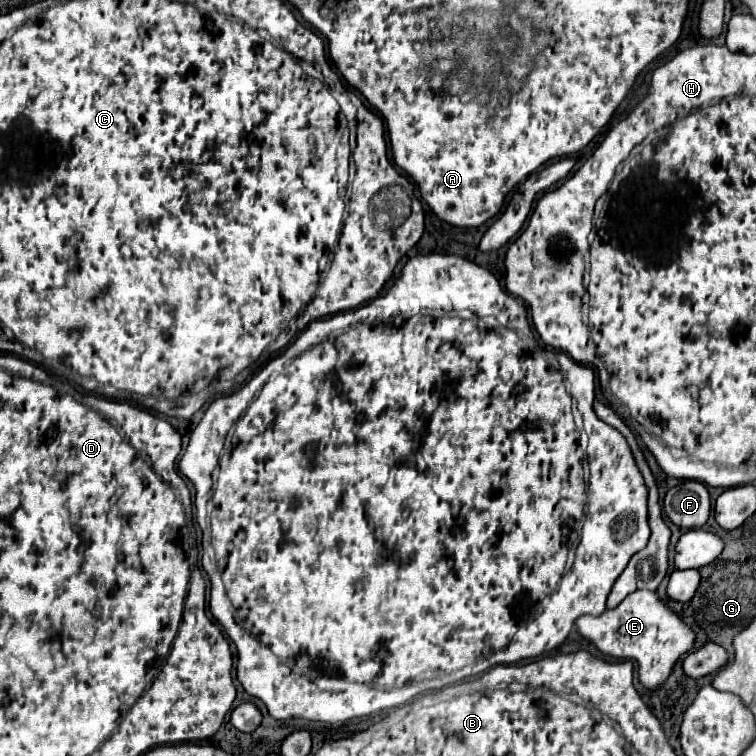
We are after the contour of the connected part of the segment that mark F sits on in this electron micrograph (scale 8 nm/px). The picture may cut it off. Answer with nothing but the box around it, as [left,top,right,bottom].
[664,481,710,529]

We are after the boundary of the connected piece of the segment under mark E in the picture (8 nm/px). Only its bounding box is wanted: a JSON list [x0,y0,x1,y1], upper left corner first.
[574,591,696,691]

